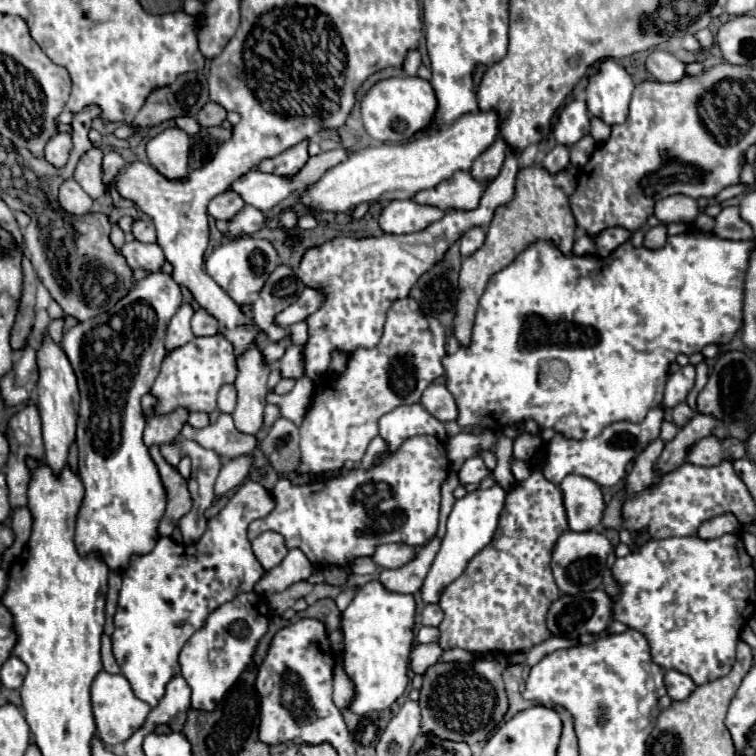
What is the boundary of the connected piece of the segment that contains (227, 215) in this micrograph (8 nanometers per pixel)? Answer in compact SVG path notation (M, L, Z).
M225 191L223 195L217 195L211 203L209 203L209 215L213 215L215 219L231 219L241 207L243 207L243 199L239 197L239 193L235 191Z

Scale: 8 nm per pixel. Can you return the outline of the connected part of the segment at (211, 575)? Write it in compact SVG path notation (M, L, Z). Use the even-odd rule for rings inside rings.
M245 481L229 499L229 503L207 521L207 529L197 543L183 545L175 543L171 537L161 537L151 553L145 553L143 557L131 557L131 565L123 573L123 587L119 591L115 631L111 635L111 643L121 673L129 679L135 695L143 701L149 701L151 707L159 703L171 677L179 675L179 653L189 641L189 637L205 625L207 617L219 605L231 601L243 591L253 591L255 583L263 577L265 569L259 565L257 557L251 551L251 543L247 539L247 525L255 519L267 517L273 507L275 501L263 485L255 481Z

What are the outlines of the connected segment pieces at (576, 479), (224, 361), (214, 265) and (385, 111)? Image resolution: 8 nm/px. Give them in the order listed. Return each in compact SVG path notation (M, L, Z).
M567 475L559 483L559 489L563 493L569 529L571 531L597 529L605 509L601 487L587 477Z
M215 333L211 337L193 337L187 345L173 349L165 355L161 371L151 387L151 395L157 399L153 415L169 415L171 411L183 407L189 413L203 411L211 413L215 409L217 393L225 383L233 383L237 377L237 359L235 349L223 337Z
M239 237L231 243L221 243L215 247L205 259L205 273L239 305L253 299L261 287L265 285L267 277L275 271L281 263L275 247L267 239L253 239L253 237Z
M389 77L377 81L361 99L361 119L365 131L381 143L401 143L425 129L437 109L437 99L431 83L421 77Z

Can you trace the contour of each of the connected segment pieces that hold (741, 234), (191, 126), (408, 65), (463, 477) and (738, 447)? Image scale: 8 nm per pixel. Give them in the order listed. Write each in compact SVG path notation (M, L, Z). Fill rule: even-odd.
M725 207L717 217L715 217L715 235L723 239L753 239L753 229L739 217L737 207Z
M177 117L175 123L177 123L181 129L185 129L189 135L195 135L195 133L199 131L199 123L197 123L195 117Z
M413 49L411 53L407 53L407 57L405 57L405 61L403 61L405 75L417 75L419 65L421 65L421 55L419 55L419 51Z
M469 457L465 461L465 465L461 467L459 471L459 481L461 485L467 485L467 483L479 483L481 479L485 479L487 475L491 475L491 471L485 467L483 459L481 457Z
M715 435L701 439L687 453L689 463L703 465L703 467L719 465L723 461L735 461L739 457L745 457L745 443L741 443L739 439L733 439L733 437L719 439Z

